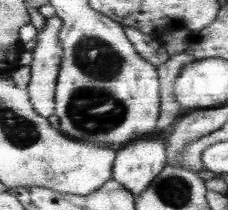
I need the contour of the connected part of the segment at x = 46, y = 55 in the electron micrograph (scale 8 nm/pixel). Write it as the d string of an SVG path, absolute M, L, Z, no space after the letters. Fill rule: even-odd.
M60 16L48 18L47 26L40 31L37 46L32 51L34 61L31 64L32 81L28 91L36 111L45 117L56 113L56 94L65 60L64 45L60 41L63 28L64 20Z

